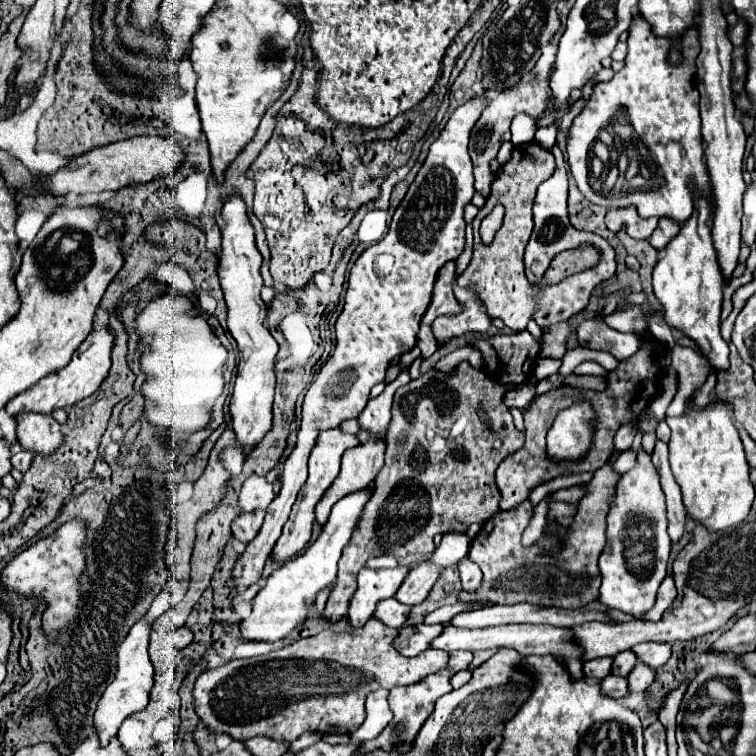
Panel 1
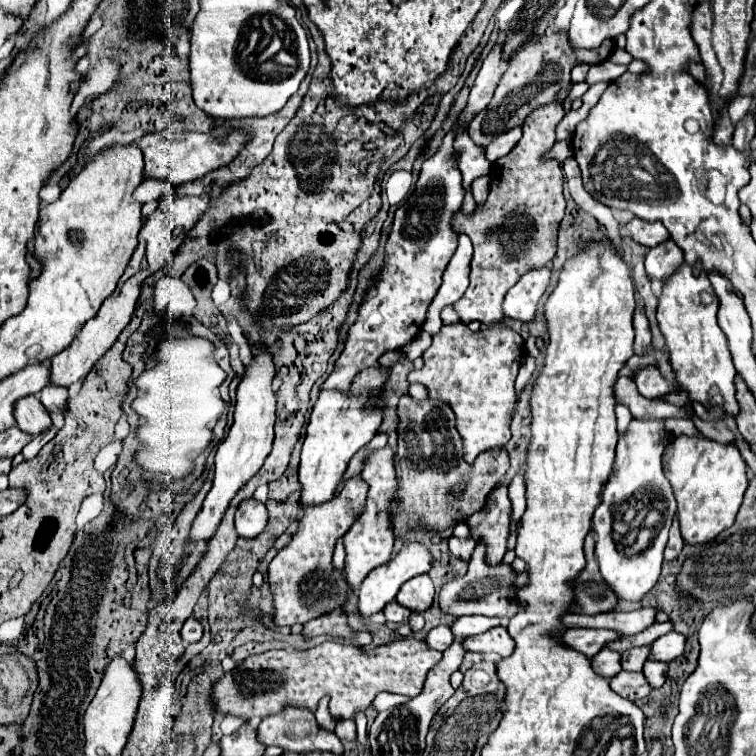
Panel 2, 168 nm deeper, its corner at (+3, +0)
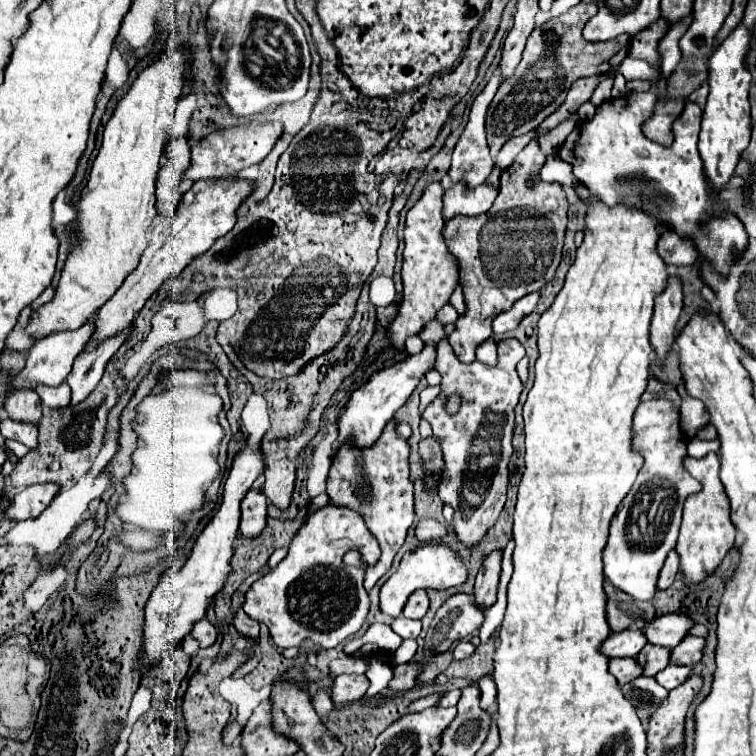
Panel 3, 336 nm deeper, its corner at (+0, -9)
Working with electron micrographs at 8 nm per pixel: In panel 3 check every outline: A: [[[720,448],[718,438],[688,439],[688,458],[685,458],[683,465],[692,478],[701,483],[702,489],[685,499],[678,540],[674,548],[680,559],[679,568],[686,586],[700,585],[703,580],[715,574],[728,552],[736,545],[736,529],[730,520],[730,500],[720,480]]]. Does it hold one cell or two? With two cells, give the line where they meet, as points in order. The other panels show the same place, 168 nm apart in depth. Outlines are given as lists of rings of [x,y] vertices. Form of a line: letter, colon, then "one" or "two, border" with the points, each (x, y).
A: two, border (718, 453), (709, 451), (702, 457), (688, 456)

